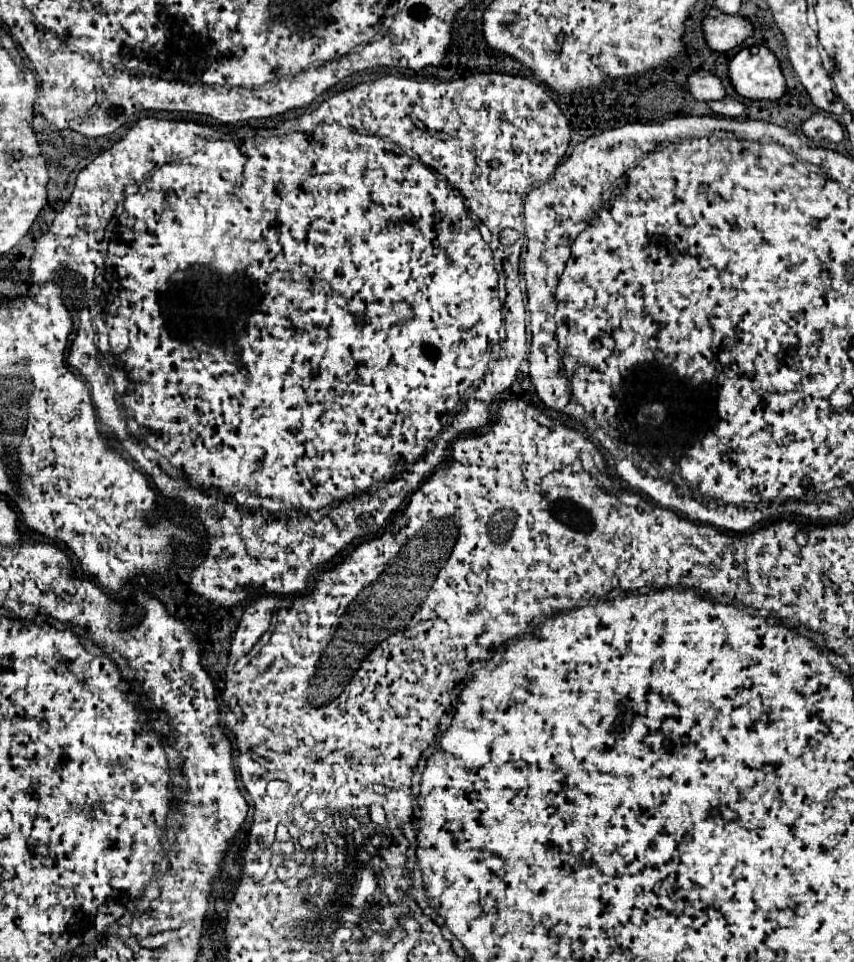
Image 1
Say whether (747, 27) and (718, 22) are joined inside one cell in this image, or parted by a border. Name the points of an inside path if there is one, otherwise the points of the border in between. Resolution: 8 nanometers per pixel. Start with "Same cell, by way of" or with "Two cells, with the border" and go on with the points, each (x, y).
Same cell, by way of (731, 29)

